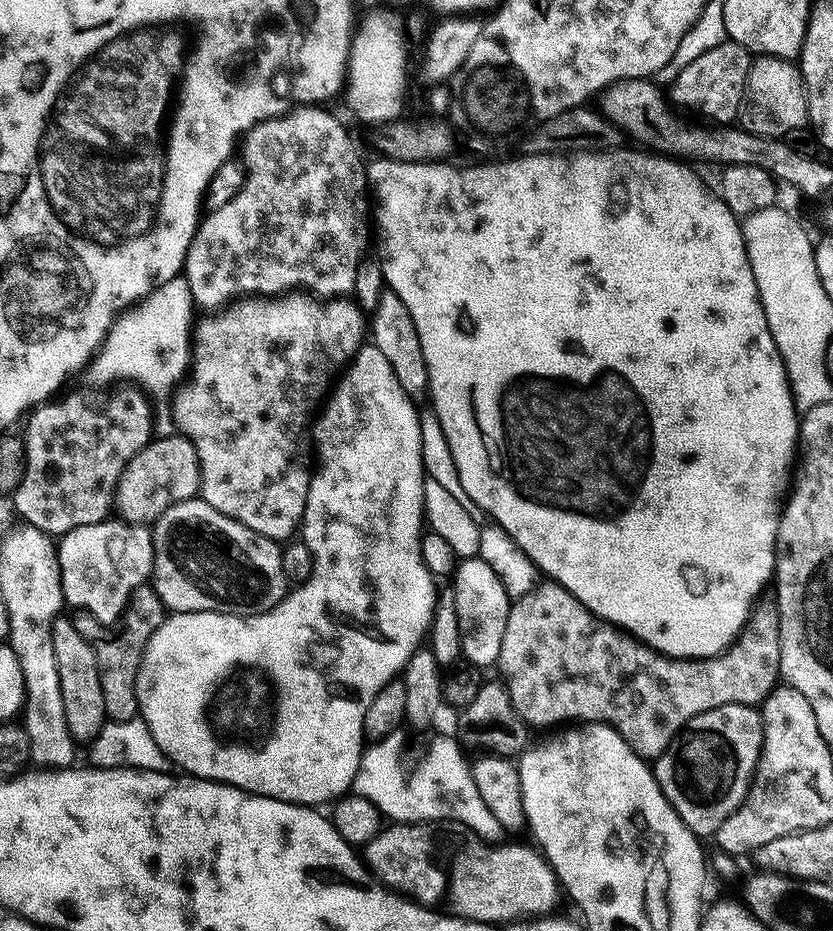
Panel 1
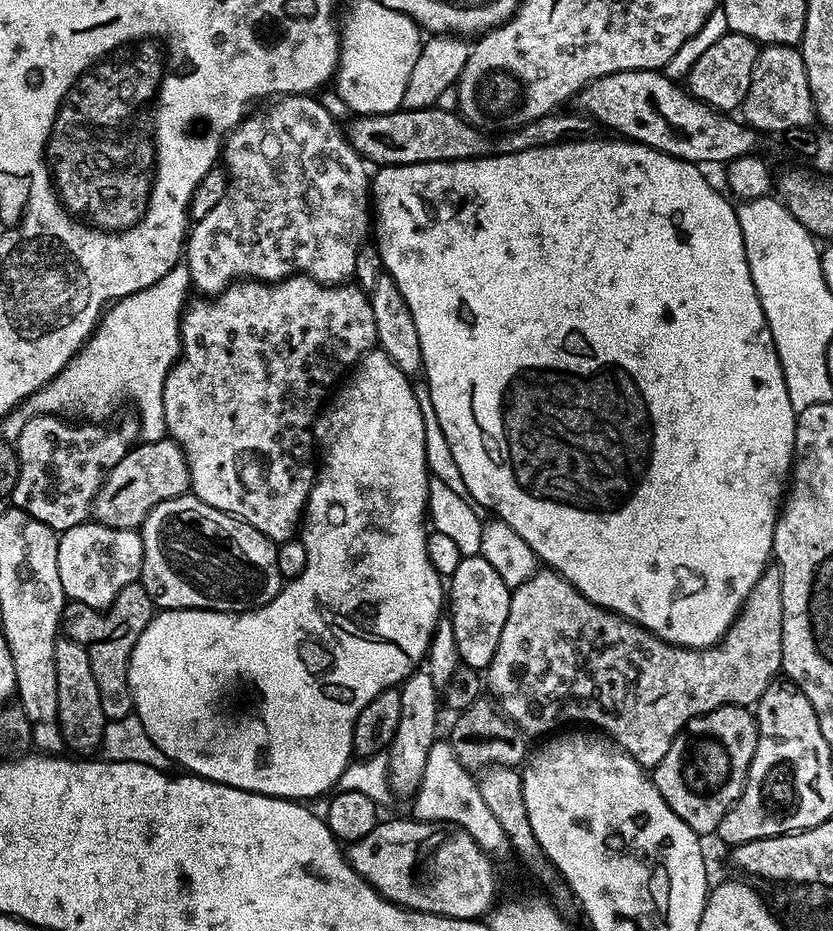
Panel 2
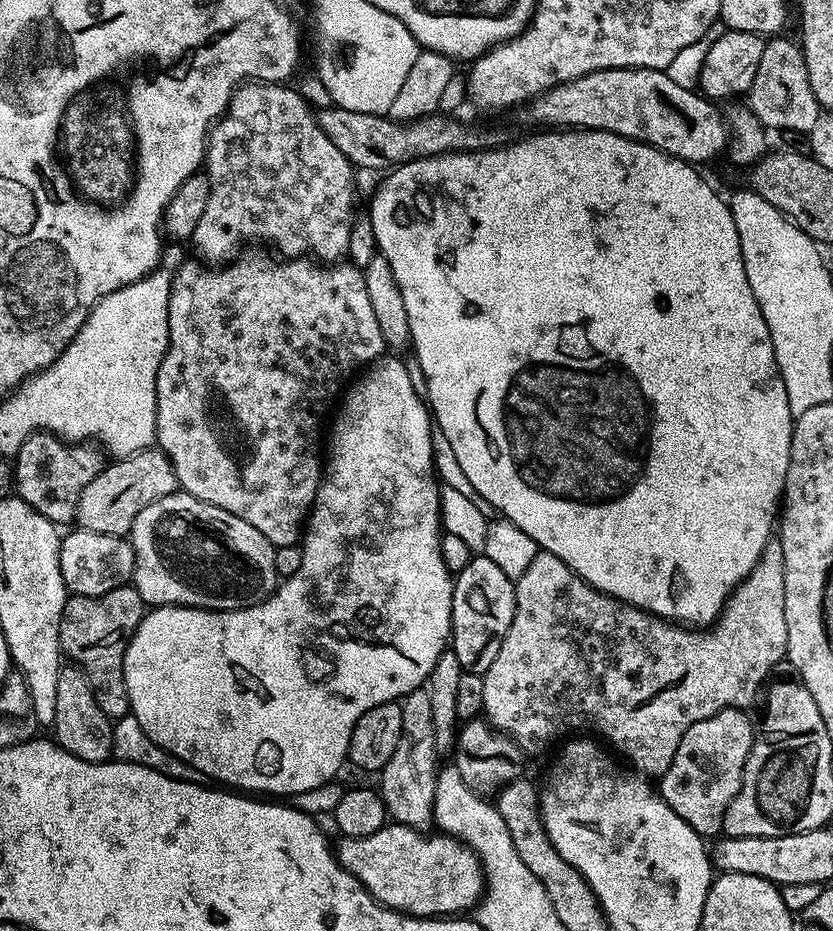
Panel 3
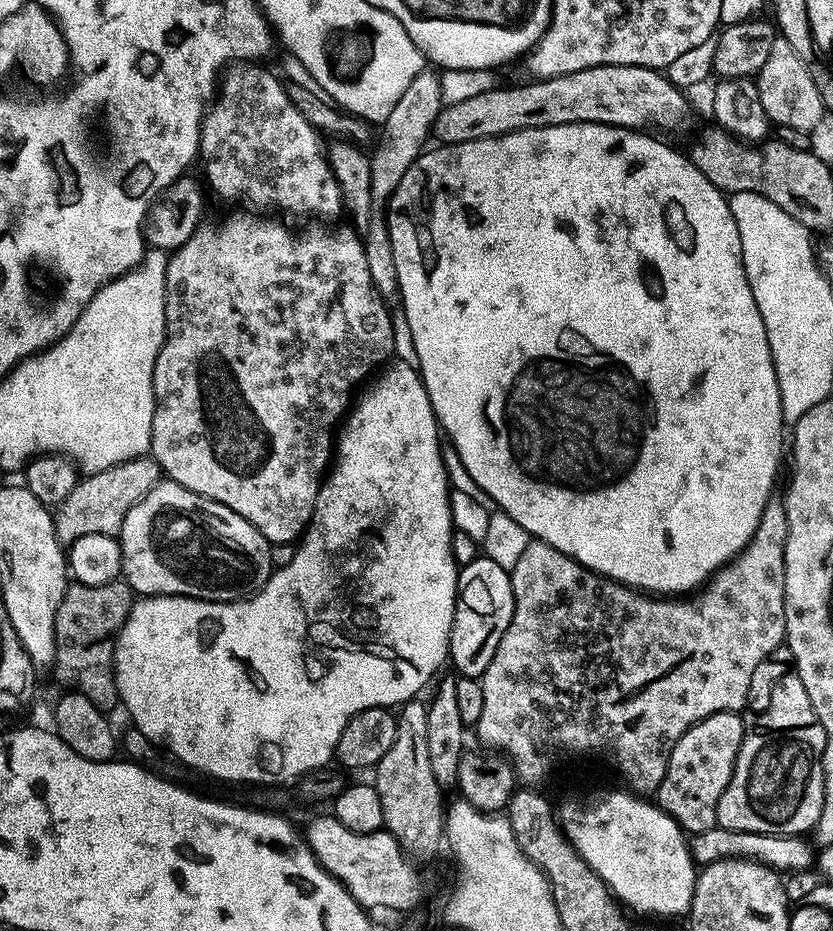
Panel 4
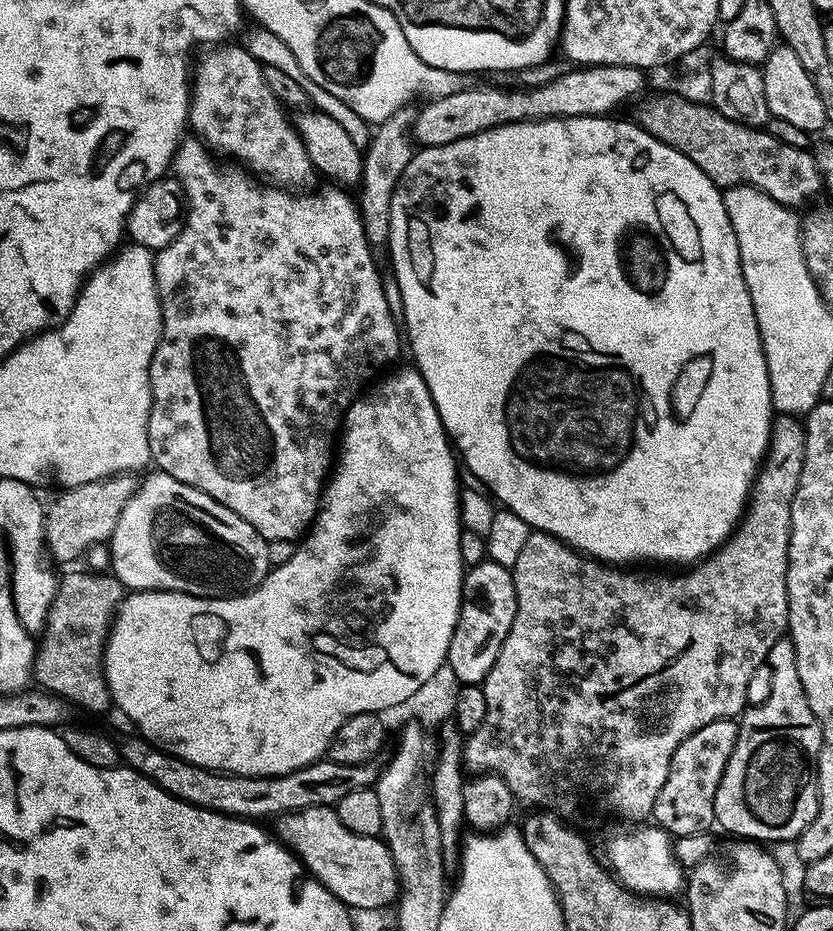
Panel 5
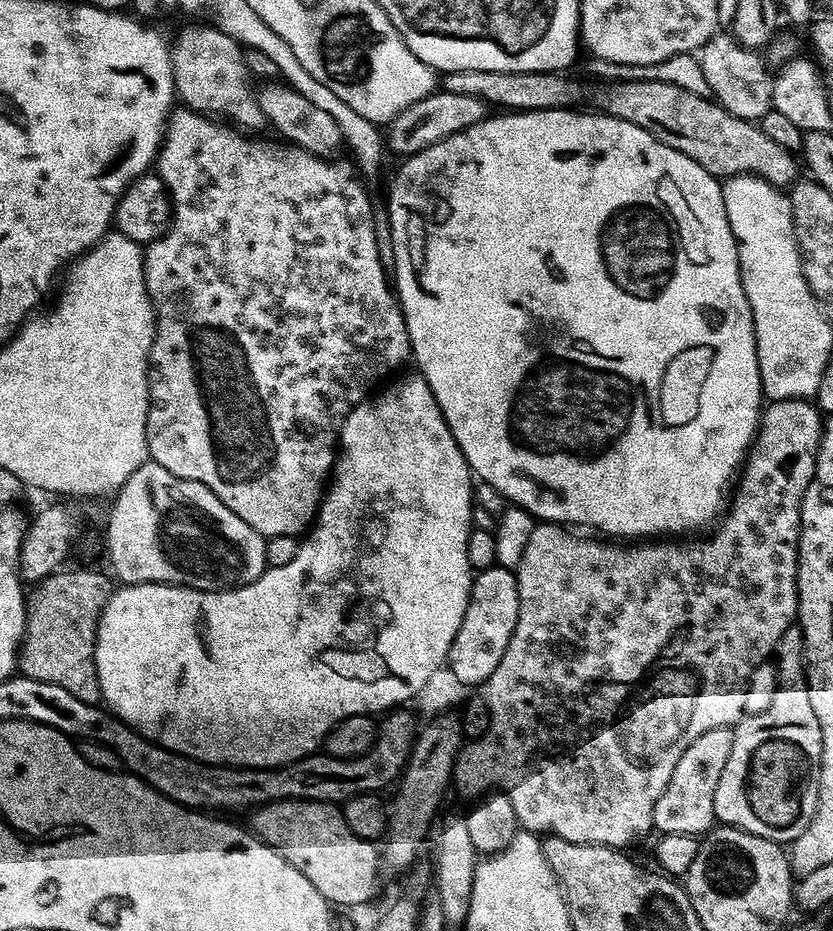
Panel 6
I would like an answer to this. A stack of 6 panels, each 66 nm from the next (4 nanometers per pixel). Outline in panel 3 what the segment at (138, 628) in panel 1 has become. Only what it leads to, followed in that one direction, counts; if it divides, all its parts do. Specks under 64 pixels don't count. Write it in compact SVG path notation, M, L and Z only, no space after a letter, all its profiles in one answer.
M131 583L120 585L119 588L110 590L101 596L73 596L69 595L65 602L64 612L61 614L60 626L60 651L69 661L75 662L83 668L84 673L88 675L90 686L94 690L94 698L98 706L108 716L108 719L117 722L129 715L128 691L126 690L126 681L124 681L124 659L128 644L132 636L138 630L142 622L146 605L144 600L138 594L138 590Z

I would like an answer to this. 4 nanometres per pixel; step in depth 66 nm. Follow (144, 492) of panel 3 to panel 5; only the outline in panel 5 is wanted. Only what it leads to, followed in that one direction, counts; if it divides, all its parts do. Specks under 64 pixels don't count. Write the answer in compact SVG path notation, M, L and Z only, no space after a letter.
M122 472L118 476L107 476L104 480L95 480L94 482L86 482L85 484L79 484L73 488L61 491L61 496L53 502L52 505L48 504L46 511L44 513L44 522L45 522L45 532L44 532L44 542L46 545L46 552L49 557L52 556L60 564L68 564L72 559L83 557L84 553L88 551L89 548L95 546L95 544L104 544L105 542L111 541L112 535L114 534L114 526L118 526L118 514L122 514L122 510L126 506L126 502L130 502L130 498L134 495L138 487L138 480L133 473Z

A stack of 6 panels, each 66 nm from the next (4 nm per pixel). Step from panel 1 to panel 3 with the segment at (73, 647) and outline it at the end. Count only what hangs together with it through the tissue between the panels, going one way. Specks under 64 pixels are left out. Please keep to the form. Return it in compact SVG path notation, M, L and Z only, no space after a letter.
M79 666L61 667L58 674L58 698L54 706L54 722L50 726L51 731L56 731L55 743L86 762L103 764L113 755L113 725L113 721L108 719L102 706L98 706L94 698L94 690L83 668Z

